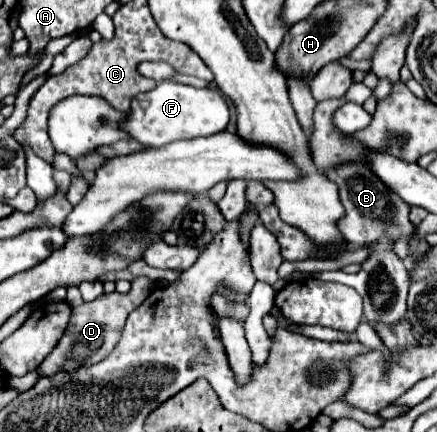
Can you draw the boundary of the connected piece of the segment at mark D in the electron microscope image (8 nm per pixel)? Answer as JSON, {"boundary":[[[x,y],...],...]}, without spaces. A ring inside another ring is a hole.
{"boundary":[[[137,277],[131,283],[131,291],[125,295],[109,293],[109,295],[103,295],[101,299],[95,299],[93,303],[83,303],[81,307],[75,307],[71,321],[69,321],[69,327],[67,327],[65,335],[61,337],[59,345],[37,367],[39,377],[51,377],[59,371],[75,371],[79,367],[89,367],[89,365],[103,361],[115,349],[129,313],[133,309],[137,309],[147,299],[149,293],[151,293],[151,281],[145,277]]]}

